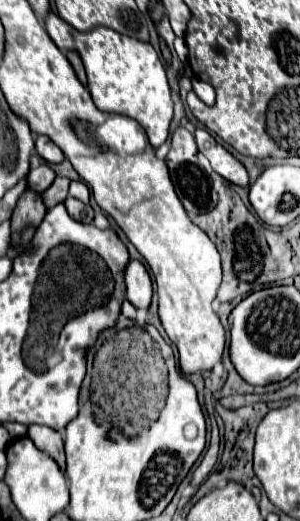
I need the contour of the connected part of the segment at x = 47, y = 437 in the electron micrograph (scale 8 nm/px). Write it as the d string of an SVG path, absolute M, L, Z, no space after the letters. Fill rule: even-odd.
M28 425L26 437L32 439L32 443L38 449L44 449L64 469L66 459L64 459L64 441L62 441L60 433L56 433L54 429L48 429L44 425Z

